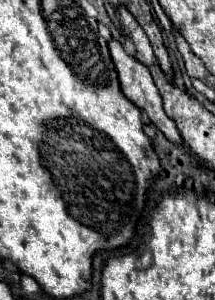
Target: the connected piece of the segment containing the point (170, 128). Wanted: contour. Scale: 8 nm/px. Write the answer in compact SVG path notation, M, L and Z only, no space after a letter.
M110 39L108 41L108 49L118 73L118 81L120 81L120 91L134 101L140 109L144 109L148 113L148 119L174 143L182 143L182 137L174 125L172 119L168 119L168 115L162 109L162 99L160 93L154 85L154 79L148 71L146 65L142 65L136 57L128 55L122 47L120 41Z

